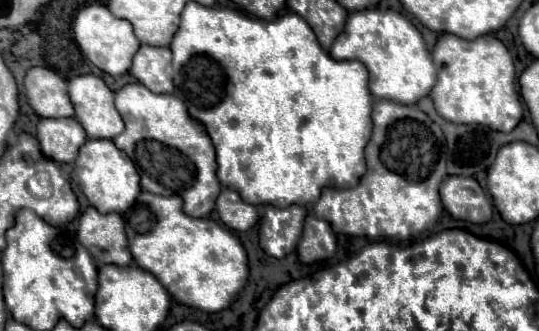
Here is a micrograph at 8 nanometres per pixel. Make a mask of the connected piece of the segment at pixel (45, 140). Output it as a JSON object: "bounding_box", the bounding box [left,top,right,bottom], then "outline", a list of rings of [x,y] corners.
{"bounding_box":[38,118,86,162],"outline":[[[42,118],[38,122],[38,142],[50,160],[74,162],[84,140],[86,132],[76,118]]]}

